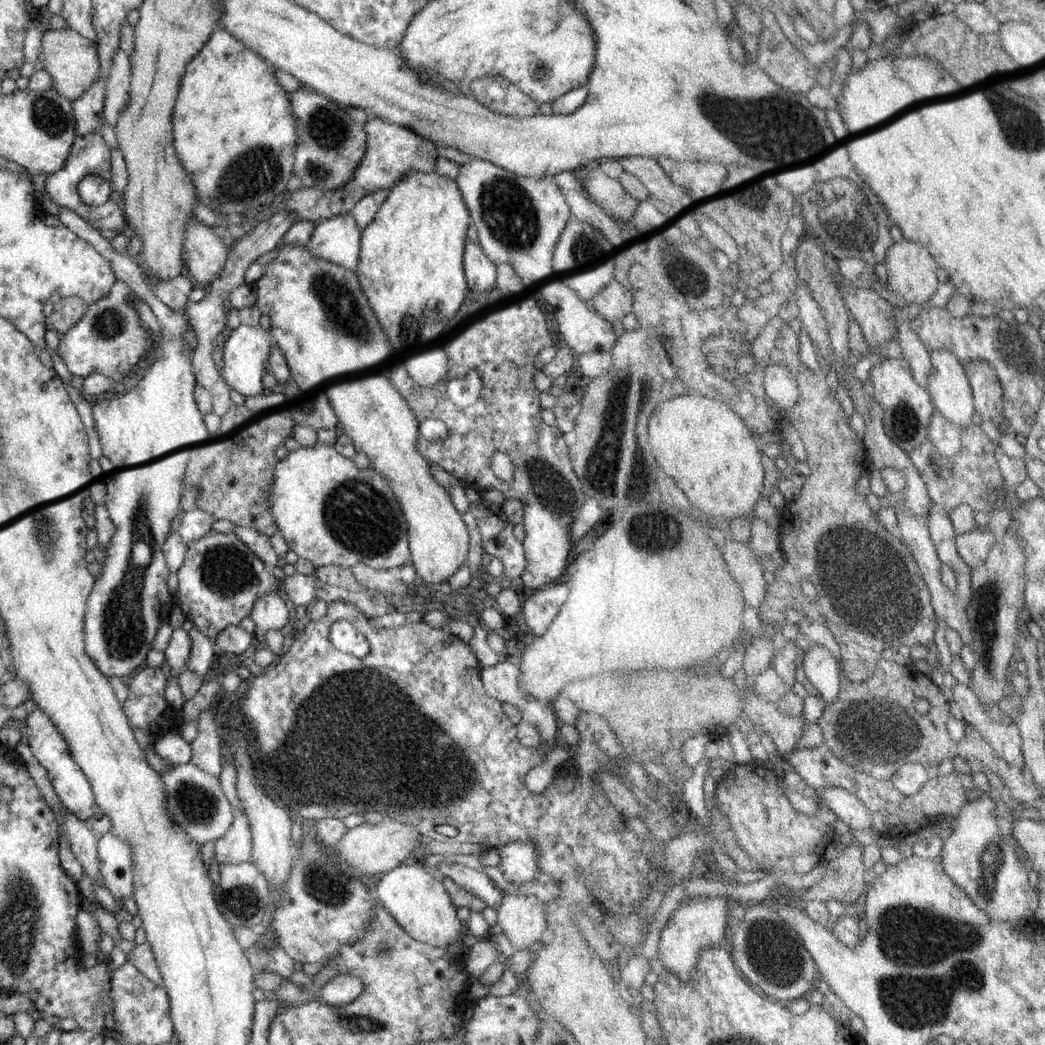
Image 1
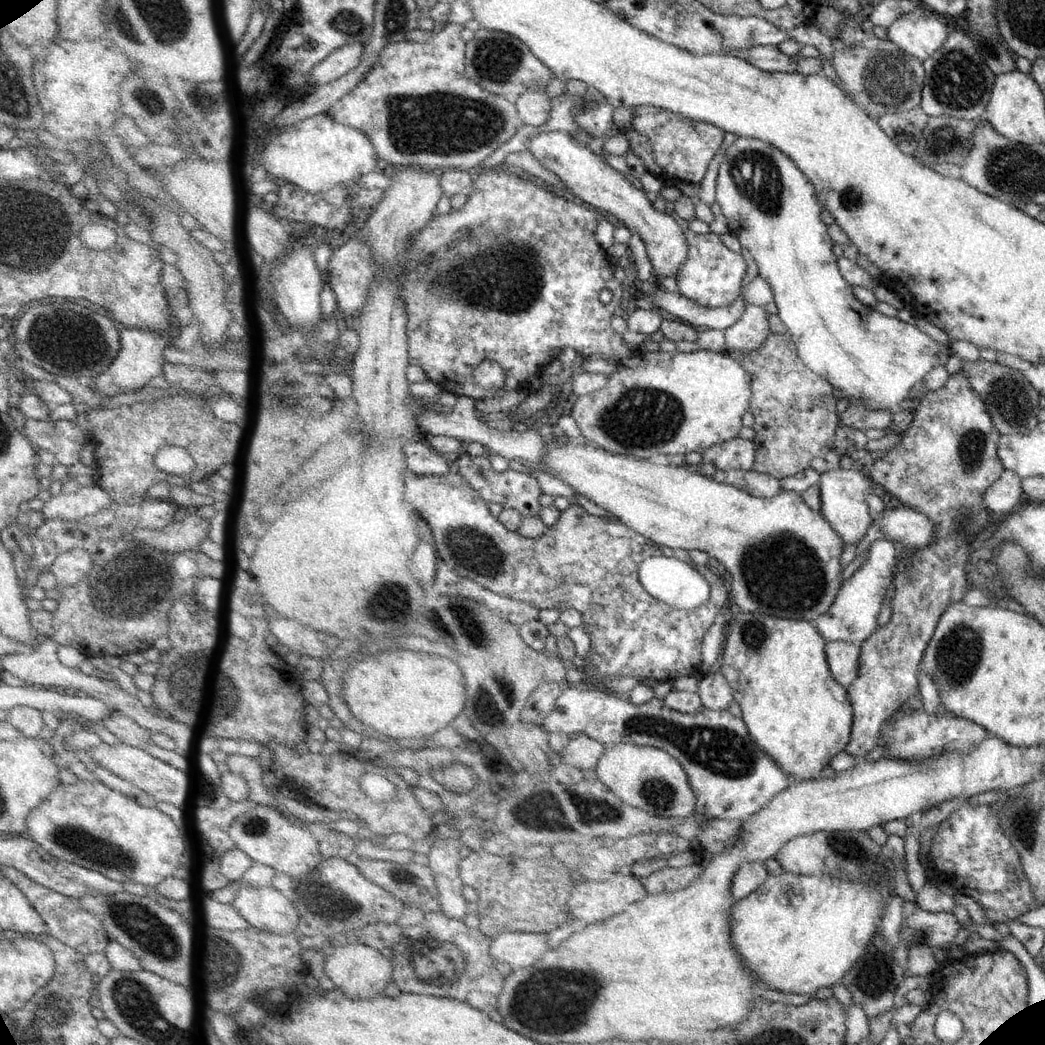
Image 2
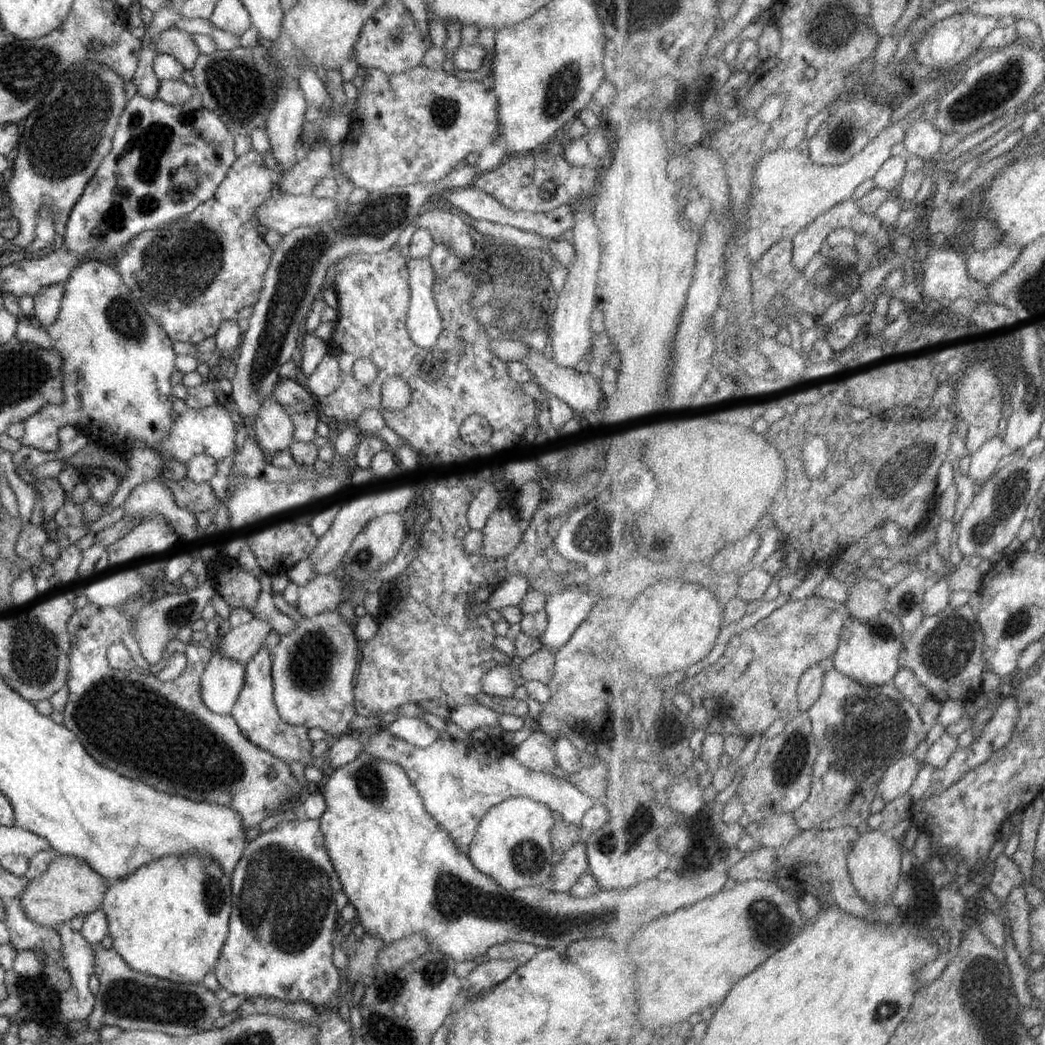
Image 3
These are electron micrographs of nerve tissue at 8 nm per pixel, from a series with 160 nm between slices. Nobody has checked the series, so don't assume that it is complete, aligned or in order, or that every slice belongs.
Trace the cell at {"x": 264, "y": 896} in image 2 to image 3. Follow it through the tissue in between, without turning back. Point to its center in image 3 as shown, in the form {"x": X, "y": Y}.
{"x": 896, "y": 782}

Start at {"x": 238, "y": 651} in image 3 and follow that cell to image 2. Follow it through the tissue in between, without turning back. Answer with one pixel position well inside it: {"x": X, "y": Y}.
{"x": 907, "y": 527}

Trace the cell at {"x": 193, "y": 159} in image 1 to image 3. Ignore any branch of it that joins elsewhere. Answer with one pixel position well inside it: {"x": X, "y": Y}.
{"x": 168, "y": 920}

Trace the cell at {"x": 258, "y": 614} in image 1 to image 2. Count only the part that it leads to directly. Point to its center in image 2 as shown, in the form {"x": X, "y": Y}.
{"x": 675, "y": 304}

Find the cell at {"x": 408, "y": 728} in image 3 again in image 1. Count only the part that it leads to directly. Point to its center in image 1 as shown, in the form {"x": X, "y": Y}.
{"x": 479, "y": 272}

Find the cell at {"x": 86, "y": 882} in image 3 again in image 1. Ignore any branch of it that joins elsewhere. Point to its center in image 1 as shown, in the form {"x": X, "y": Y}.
{"x": 68, "y": 58}

